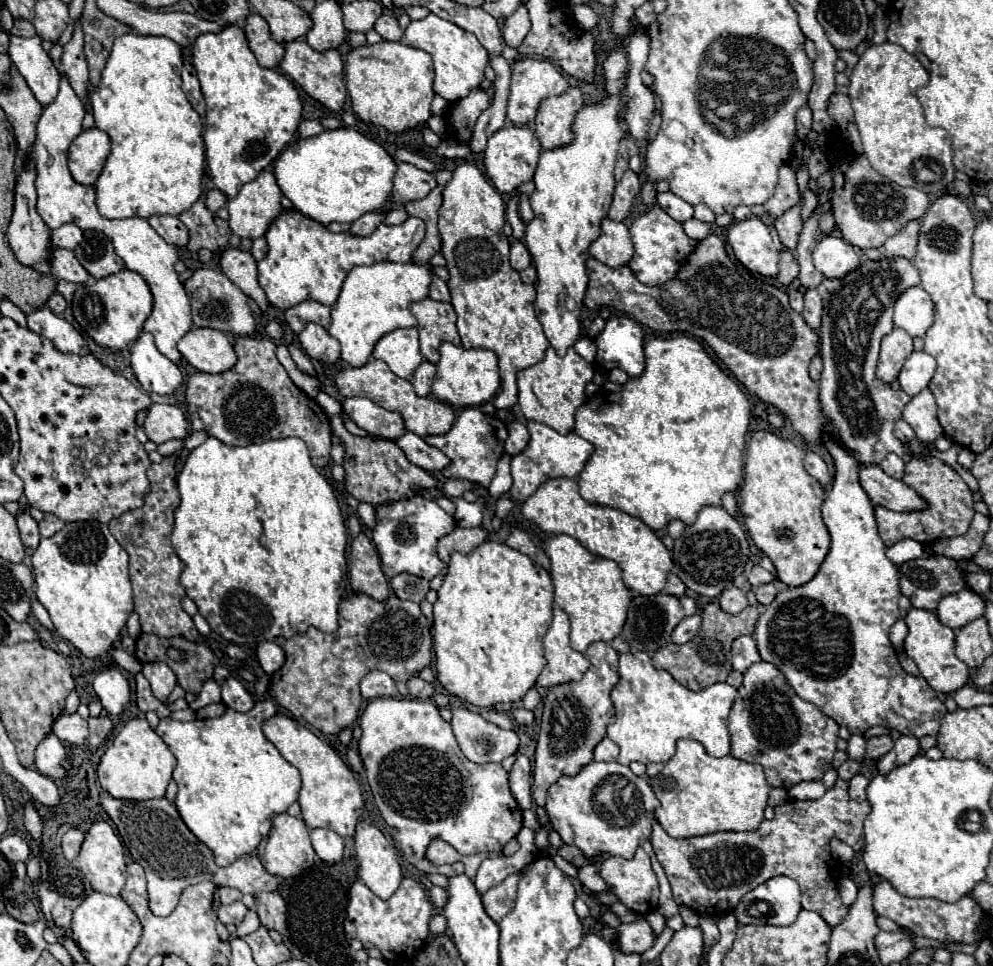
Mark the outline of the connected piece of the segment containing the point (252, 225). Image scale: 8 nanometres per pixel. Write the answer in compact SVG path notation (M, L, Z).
M265 170L253 182L243 184L239 194L227 202L229 226L231 226L233 234L237 234L239 238L261 238L261 236L265 236L271 222L283 212L283 206L279 204L279 200L281 200L281 190L275 182L273 172Z

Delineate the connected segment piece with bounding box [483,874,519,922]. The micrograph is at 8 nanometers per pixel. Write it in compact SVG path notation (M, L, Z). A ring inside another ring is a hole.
M511 874L507 876L499 886L491 888L489 892L483 894L483 906L485 912L499 922L511 908L513 908L513 898L515 898L515 890L517 890L517 882L519 882L519 874Z

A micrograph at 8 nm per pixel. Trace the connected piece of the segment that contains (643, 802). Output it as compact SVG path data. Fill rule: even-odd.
M591 762L573 778L559 778L547 792L545 808L561 840L581 848L585 856L595 858L607 852L609 856L633 858L635 850L651 836L659 800L647 778L635 776L629 766L619 762Z

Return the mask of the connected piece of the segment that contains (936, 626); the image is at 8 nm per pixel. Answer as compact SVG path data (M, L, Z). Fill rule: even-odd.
M911 608L905 616L909 634L905 638L905 654L915 660L921 676L929 682L929 686L943 694L953 694L969 680L969 668L955 656L955 634L949 626L941 624L935 612Z

